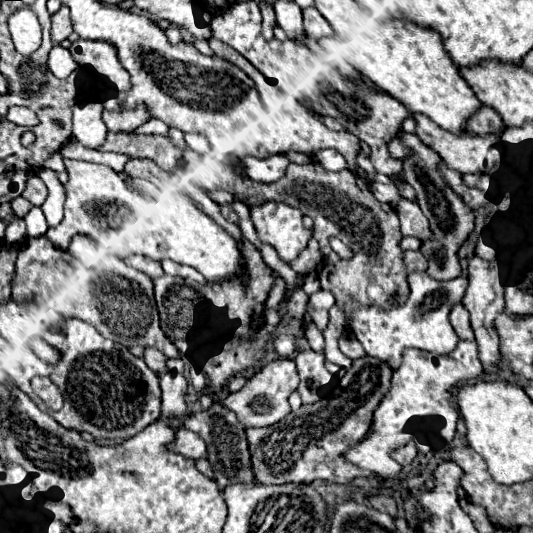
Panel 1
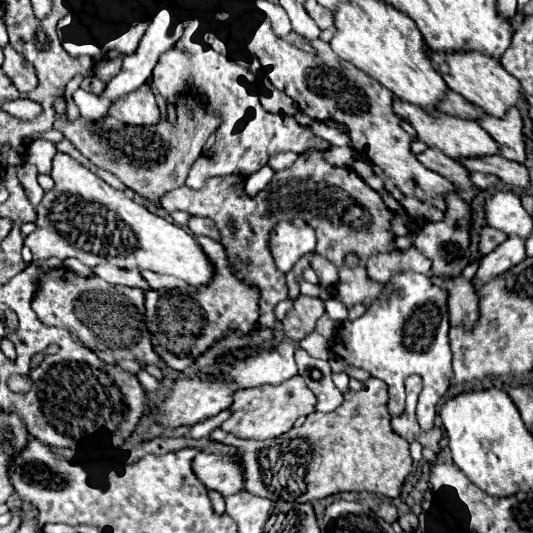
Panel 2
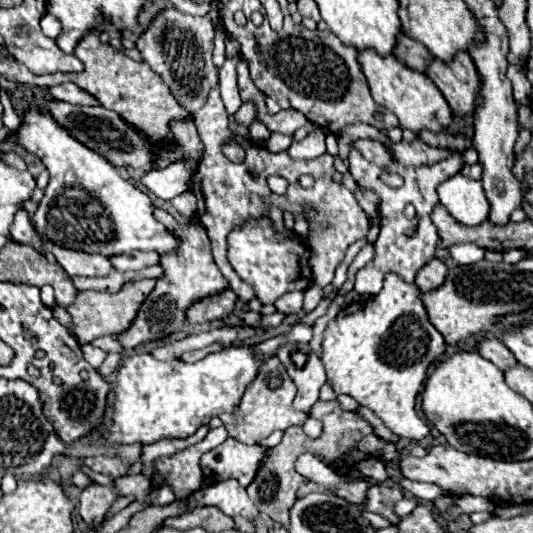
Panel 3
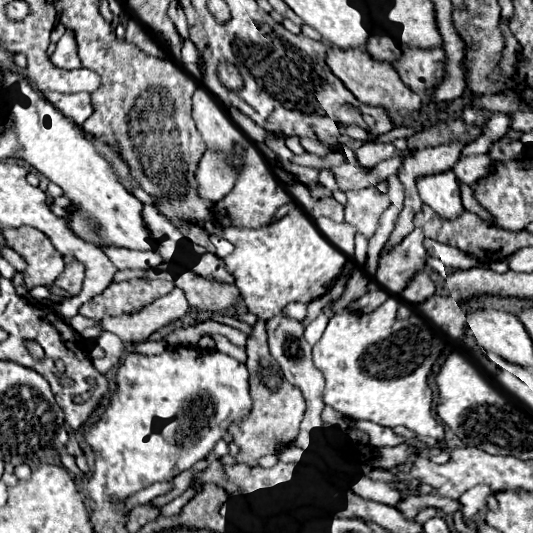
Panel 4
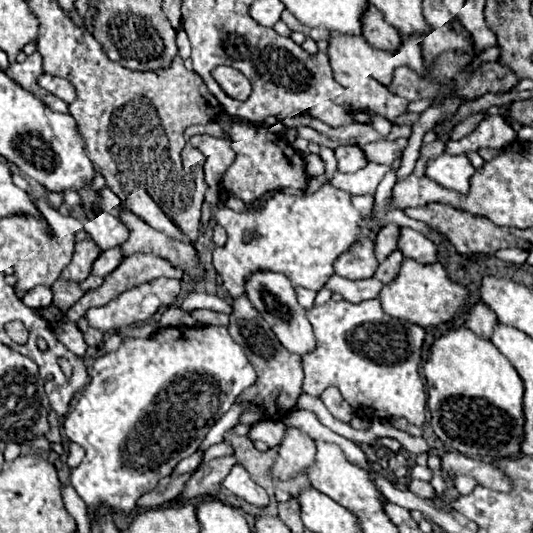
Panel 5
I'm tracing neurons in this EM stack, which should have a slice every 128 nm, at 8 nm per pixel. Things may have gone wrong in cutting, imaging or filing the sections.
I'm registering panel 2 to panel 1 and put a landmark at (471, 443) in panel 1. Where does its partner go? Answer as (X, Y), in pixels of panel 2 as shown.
(463, 463)

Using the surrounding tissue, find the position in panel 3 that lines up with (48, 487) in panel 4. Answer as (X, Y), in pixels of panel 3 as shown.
(31, 489)

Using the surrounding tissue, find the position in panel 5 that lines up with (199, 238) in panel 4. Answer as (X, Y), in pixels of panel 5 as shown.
(194, 217)

